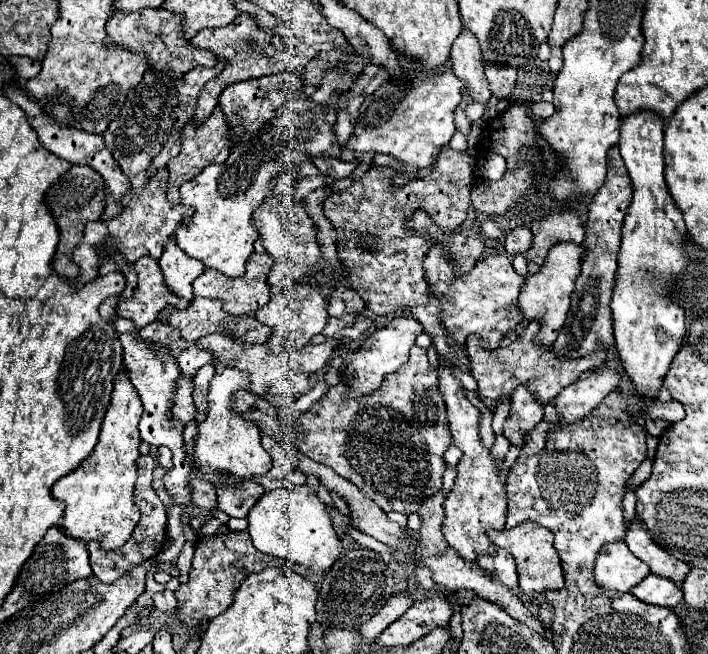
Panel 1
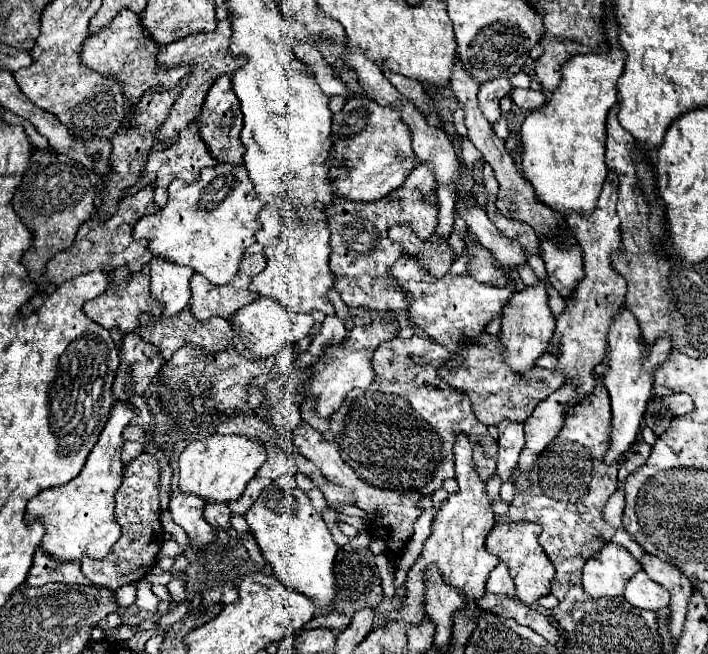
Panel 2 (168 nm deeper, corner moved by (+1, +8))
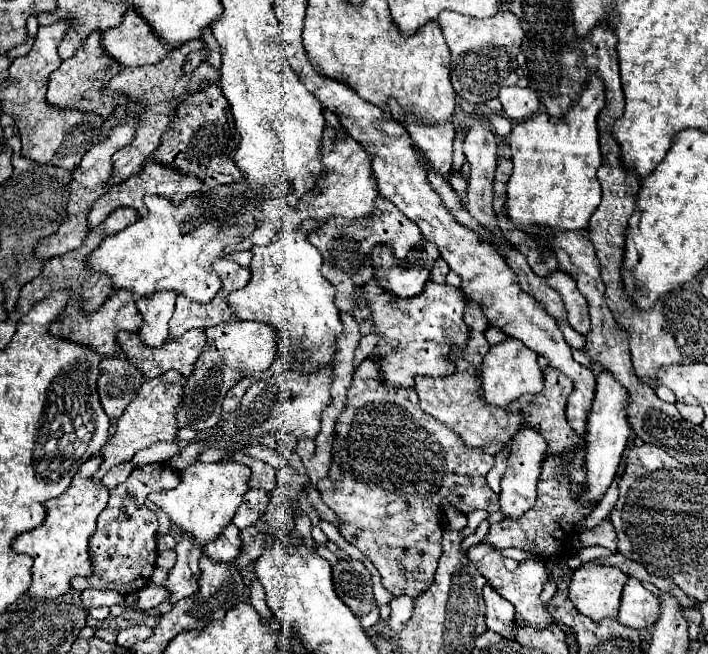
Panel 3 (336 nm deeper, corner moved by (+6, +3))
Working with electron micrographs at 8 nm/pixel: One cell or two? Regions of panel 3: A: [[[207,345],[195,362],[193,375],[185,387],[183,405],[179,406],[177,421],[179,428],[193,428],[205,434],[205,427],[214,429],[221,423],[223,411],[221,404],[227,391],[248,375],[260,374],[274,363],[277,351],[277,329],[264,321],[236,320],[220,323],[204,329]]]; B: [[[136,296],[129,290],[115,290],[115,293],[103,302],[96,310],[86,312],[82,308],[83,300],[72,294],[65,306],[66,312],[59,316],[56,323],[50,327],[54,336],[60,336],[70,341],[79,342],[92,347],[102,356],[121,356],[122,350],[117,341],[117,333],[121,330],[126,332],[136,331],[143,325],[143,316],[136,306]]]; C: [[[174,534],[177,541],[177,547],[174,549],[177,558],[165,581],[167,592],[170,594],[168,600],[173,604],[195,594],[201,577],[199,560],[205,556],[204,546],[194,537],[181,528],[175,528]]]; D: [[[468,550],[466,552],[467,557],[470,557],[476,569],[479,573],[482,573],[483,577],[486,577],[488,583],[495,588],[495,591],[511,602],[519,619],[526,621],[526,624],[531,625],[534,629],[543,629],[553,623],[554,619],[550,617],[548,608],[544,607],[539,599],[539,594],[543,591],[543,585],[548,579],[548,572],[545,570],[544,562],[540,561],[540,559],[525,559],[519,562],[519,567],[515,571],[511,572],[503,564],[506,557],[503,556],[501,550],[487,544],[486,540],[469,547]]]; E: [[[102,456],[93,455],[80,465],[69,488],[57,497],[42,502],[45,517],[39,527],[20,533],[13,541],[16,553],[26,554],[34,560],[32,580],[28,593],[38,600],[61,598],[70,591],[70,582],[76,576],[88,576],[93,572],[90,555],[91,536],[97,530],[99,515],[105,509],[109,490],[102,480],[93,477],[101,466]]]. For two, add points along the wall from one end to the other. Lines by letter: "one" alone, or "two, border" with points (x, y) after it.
A: one
B: one
C: one
D: one
E: one

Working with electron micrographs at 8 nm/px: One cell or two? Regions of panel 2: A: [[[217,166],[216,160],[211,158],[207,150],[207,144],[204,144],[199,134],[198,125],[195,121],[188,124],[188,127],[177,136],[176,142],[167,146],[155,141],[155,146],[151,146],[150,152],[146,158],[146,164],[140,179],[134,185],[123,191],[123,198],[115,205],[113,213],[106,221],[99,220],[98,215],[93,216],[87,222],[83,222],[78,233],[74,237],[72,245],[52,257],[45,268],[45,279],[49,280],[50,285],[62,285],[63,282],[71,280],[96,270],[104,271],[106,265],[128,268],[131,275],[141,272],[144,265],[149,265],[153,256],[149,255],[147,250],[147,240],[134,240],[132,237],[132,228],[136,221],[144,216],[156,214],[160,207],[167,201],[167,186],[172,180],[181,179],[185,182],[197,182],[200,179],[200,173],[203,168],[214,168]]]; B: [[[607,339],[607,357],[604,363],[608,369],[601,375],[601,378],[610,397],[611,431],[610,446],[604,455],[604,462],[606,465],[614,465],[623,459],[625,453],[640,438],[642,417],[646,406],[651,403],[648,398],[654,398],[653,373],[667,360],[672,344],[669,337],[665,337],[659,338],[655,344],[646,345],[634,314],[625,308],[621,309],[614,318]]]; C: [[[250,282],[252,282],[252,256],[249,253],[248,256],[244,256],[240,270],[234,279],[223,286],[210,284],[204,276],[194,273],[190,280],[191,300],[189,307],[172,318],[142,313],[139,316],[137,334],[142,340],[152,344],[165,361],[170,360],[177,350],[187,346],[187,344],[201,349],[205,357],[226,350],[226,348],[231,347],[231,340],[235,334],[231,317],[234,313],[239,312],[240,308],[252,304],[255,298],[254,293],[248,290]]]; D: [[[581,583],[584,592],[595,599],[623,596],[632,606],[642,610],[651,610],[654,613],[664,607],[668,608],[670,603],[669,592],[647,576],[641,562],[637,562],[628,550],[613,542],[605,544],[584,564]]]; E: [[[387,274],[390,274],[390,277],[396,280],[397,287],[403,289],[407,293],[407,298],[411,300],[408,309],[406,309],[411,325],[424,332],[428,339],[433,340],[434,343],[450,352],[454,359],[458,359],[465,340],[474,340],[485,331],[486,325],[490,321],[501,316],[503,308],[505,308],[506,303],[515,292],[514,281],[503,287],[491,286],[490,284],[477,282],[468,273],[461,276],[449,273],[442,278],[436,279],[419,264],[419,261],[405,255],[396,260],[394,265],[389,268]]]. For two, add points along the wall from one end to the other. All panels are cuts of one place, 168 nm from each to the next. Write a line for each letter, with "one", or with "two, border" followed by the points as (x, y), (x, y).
A: two, border (124, 196), (137, 191), (143, 186), (149, 186), (153, 192), (151, 200), (159, 207)
B: one
C: two, border (189, 306), (189, 311), (197, 319), (210, 316), (230, 319)
D: two, border (642, 569), (638, 570), (627, 580), (623, 589), (623, 595)
E: one

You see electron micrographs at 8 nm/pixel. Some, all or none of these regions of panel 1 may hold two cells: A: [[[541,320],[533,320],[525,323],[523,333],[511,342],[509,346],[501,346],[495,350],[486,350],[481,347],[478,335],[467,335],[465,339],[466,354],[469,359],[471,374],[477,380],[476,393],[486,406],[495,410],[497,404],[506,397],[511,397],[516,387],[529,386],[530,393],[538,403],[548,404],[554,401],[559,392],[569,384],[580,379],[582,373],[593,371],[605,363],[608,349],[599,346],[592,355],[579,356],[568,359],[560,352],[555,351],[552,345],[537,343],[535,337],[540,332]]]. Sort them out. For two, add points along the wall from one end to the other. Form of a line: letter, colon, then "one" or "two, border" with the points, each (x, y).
A: one

